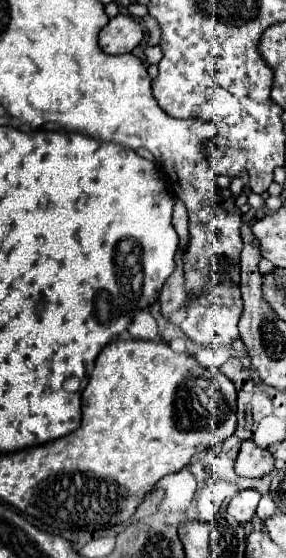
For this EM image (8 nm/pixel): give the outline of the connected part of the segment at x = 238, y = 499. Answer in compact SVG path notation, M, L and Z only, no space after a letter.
M246 489L240 491L230 503L228 503L228 515L232 515L238 523L246 523L252 521L254 513L256 513L256 505L260 501L260 493L254 489Z

